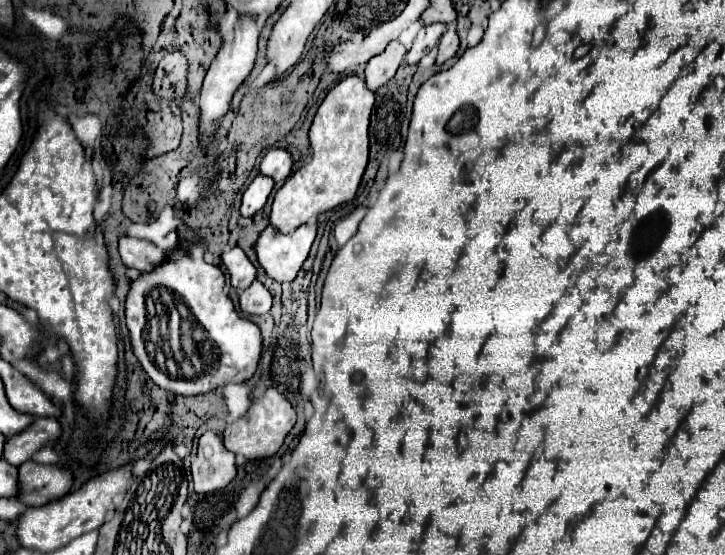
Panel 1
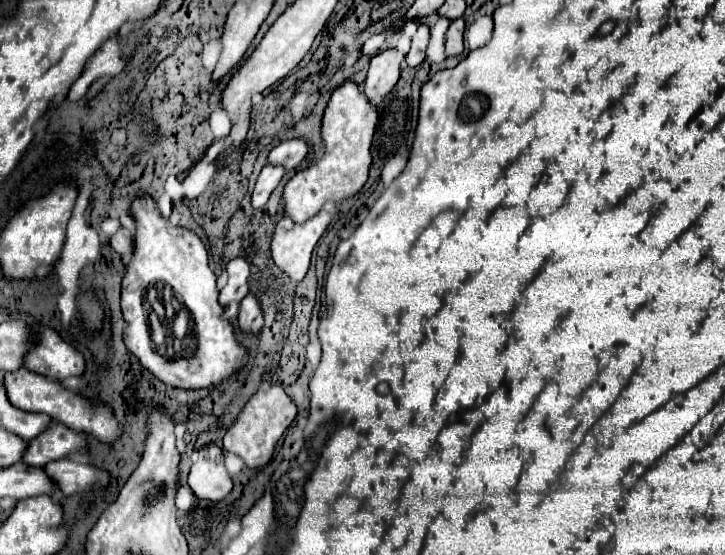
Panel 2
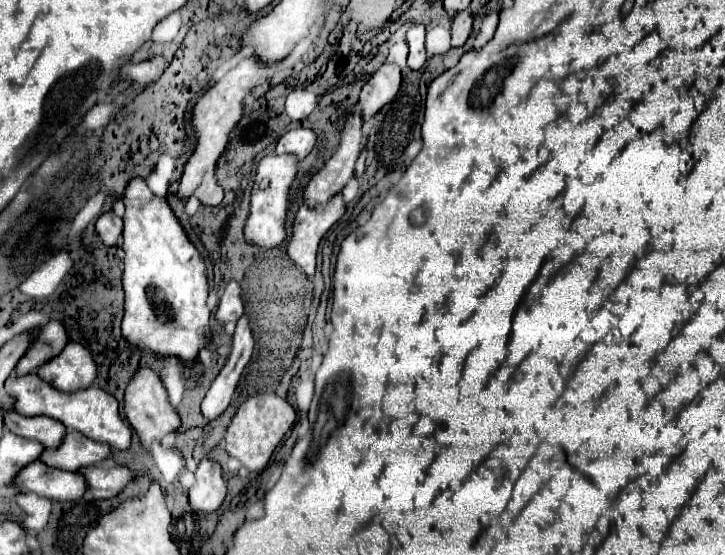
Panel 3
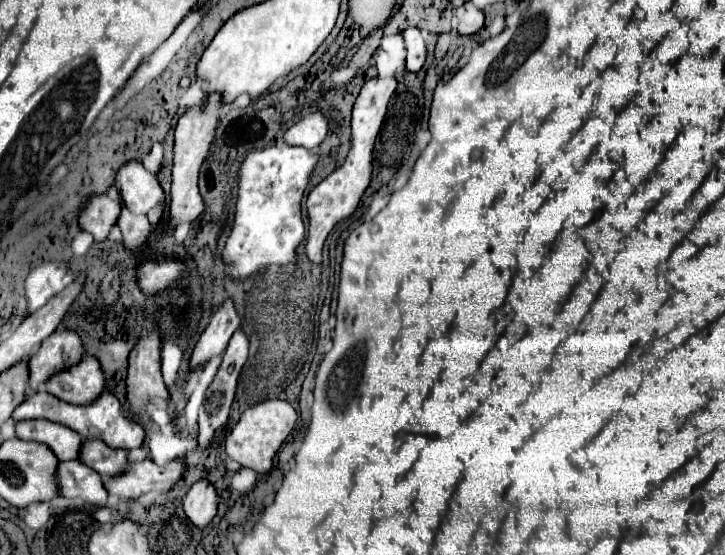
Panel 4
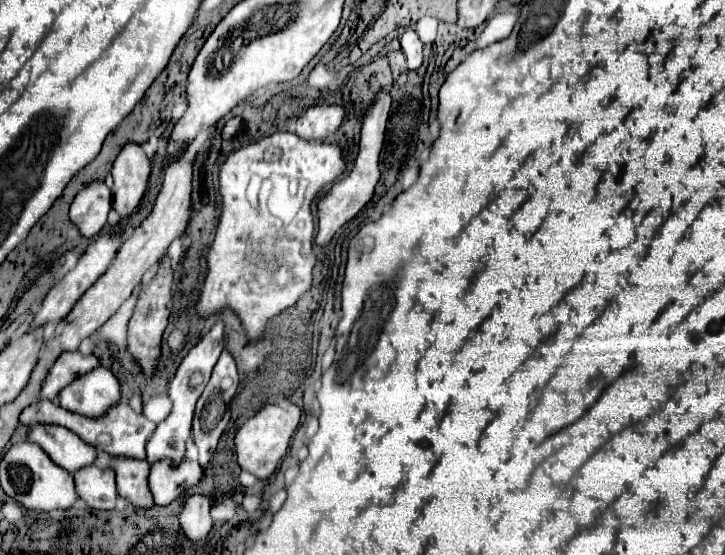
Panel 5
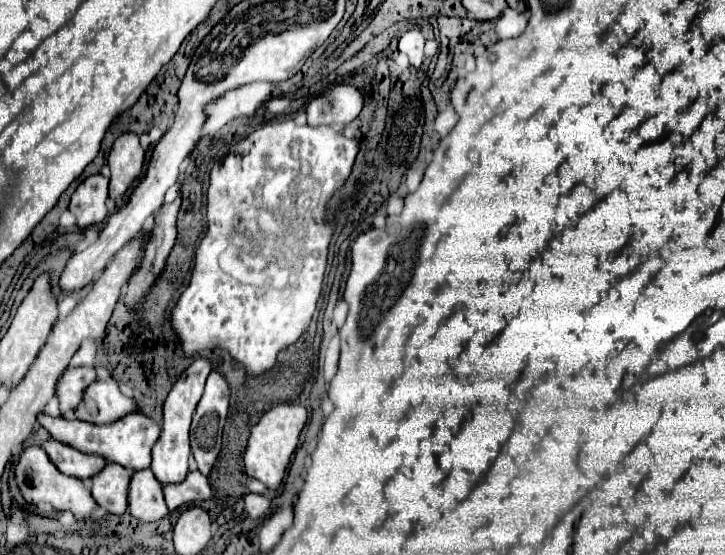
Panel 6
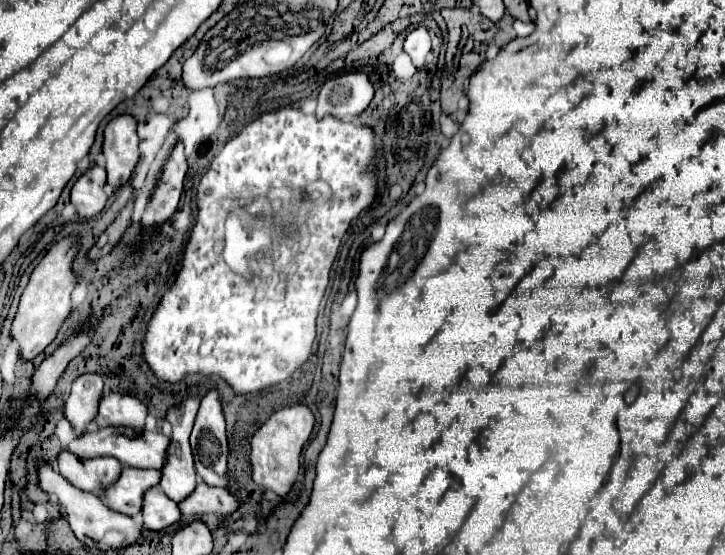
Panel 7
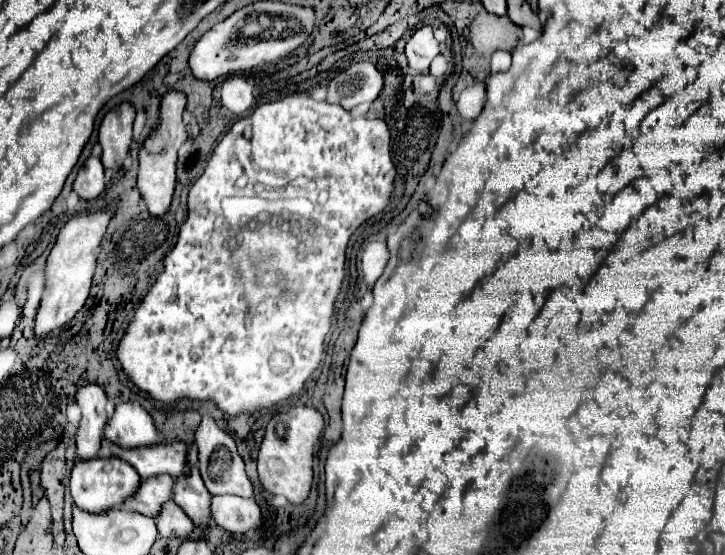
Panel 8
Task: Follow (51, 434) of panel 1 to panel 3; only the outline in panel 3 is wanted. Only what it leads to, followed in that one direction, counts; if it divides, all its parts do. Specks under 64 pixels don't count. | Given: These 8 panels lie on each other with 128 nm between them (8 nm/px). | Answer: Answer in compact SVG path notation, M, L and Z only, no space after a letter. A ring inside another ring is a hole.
M68 430L62 446L58 450L46 448L40 460L54 468L78 470L78 468L94 466L96 462L106 460L110 454L112 454L112 448L108 444L88 440L84 434L76 430Z

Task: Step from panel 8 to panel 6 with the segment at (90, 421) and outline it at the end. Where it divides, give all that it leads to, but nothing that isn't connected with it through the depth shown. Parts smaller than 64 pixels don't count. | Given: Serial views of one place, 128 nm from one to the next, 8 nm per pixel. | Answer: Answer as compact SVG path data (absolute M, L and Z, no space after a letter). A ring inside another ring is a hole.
M74 368L66 370L58 382L56 396L60 400L62 414L72 414L84 396L84 388L88 388L96 380L94 368Z

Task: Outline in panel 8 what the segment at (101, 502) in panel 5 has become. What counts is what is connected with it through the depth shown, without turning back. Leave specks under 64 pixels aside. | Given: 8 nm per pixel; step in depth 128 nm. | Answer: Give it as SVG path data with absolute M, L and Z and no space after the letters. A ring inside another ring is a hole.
M168 474L142 480L140 490L132 500L124 504L124 508L140 512L144 516L156 516L160 512L160 506L172 500L172 488L174 488L174 478Z

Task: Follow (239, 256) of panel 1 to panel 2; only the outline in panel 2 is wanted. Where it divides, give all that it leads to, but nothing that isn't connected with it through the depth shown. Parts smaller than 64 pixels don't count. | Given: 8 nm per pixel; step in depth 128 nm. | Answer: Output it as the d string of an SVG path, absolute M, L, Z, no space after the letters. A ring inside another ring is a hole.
M234 258L226 266L228 272L228 284L220 292L220 304L222 308L228 308L232 302L240 304L242 298L248 294L248 274L250 266L244 258Z

